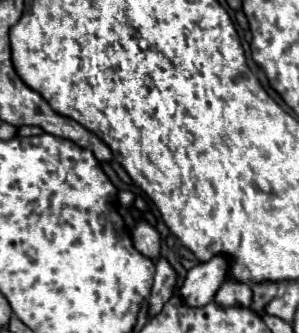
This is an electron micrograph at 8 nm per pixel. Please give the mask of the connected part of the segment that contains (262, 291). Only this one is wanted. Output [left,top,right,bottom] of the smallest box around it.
[250,282,278,316]

